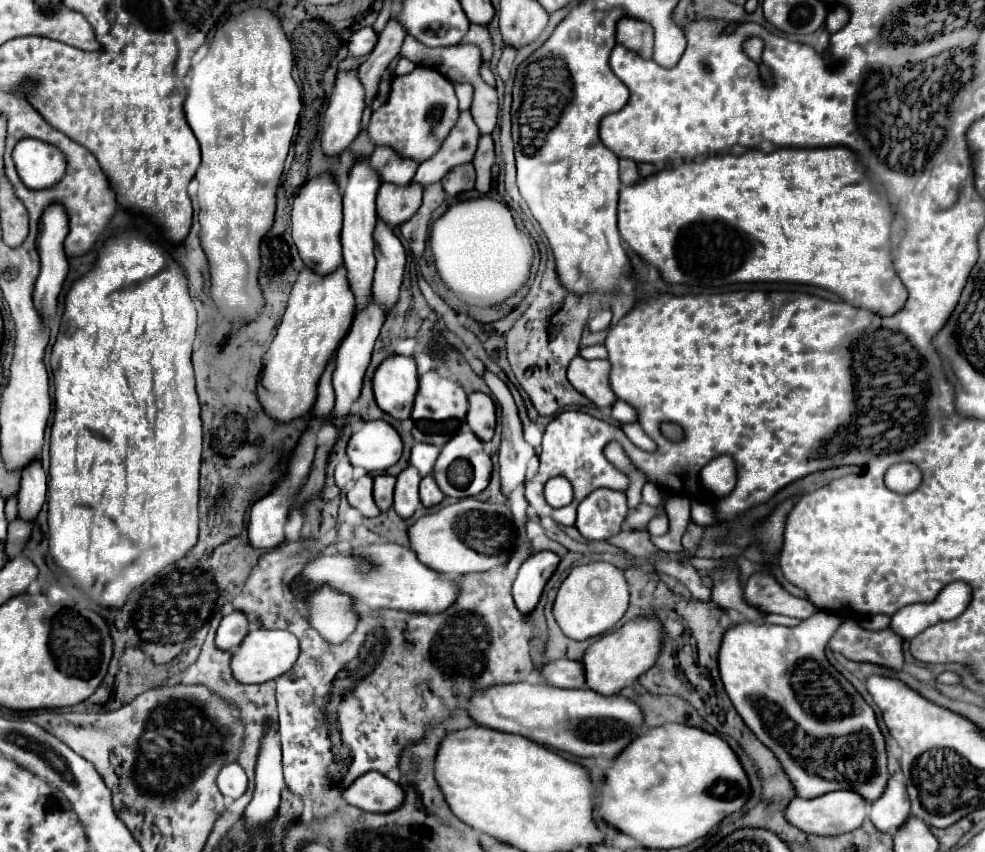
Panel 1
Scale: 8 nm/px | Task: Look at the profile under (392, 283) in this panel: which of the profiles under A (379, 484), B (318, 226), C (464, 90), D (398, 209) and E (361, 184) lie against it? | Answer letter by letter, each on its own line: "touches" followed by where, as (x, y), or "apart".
A: apart
B: apart
C: apart
D: touches (386, 224)
E: touches (375, 259)

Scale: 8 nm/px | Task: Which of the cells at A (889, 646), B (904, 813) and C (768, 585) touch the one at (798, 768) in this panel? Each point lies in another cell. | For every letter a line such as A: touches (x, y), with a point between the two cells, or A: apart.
A: touches (834, 633)
B: touches (882, 793)
C: touches (809, 616)

